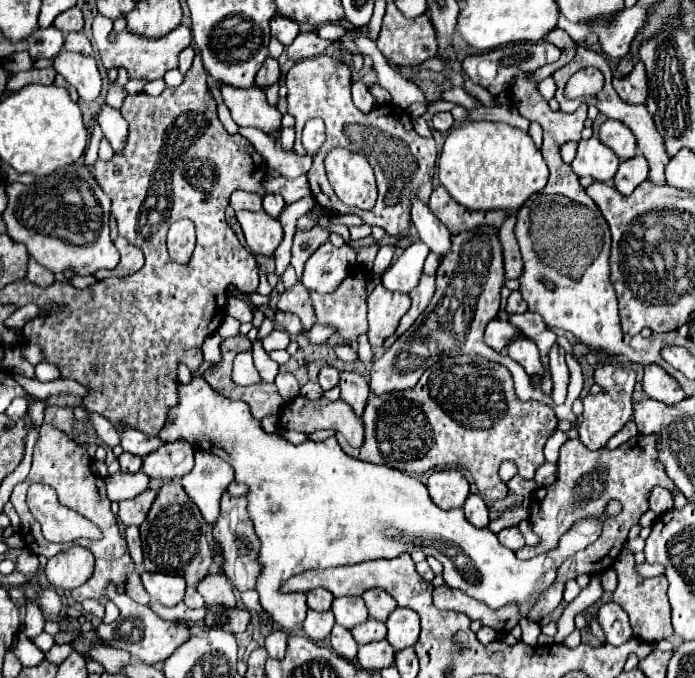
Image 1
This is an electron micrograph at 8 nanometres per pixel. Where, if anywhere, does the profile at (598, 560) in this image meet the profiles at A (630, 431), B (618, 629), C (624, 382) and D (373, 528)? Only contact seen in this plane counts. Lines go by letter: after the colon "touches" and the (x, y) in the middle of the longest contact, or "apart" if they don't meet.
A: touches (622, 443)
B: apart
C: touches (588, 447)
D: touches (562, 561)

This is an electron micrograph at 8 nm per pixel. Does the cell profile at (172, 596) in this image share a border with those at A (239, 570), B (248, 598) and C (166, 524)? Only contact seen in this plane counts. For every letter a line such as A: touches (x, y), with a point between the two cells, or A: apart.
A: apart
B: apart
C: touches (168, 574)

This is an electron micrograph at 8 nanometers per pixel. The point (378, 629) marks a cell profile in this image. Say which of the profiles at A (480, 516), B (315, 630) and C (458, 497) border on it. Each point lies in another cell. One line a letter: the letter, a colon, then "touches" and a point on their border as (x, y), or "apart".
A: apart
B: apart
C: apart

